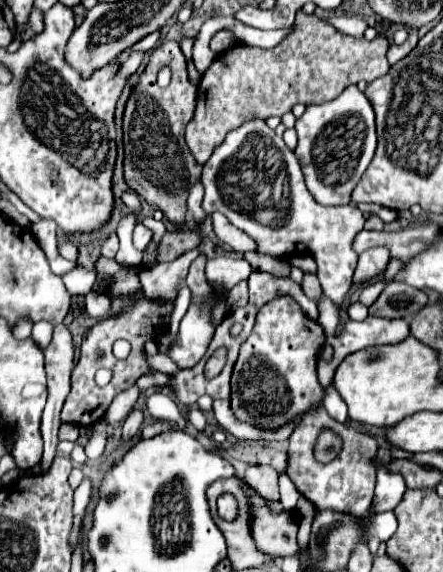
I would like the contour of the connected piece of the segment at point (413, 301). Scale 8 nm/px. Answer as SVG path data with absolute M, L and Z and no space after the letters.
M389 282L375 304L369 306L371 316L409 318L427 304L427 294L405 282Z

